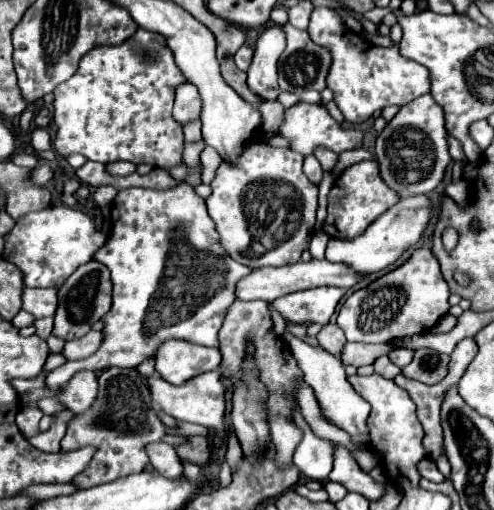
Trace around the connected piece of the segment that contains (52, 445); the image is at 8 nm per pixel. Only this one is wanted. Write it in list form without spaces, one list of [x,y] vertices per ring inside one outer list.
[[[67,409],[55,413],[51,427],[49,427],[47,431],[39,433],[39,435],[33,435],[33,437],[29,439],[29,443],[31,443],[33,447],[37,447],[39,451],[45,451],[45,453],[59,453],[59,441],[63,439],[65,429],[67,429],[67,423],[69,423],[71,417],[73,417],[73,413],[67,411]]]

